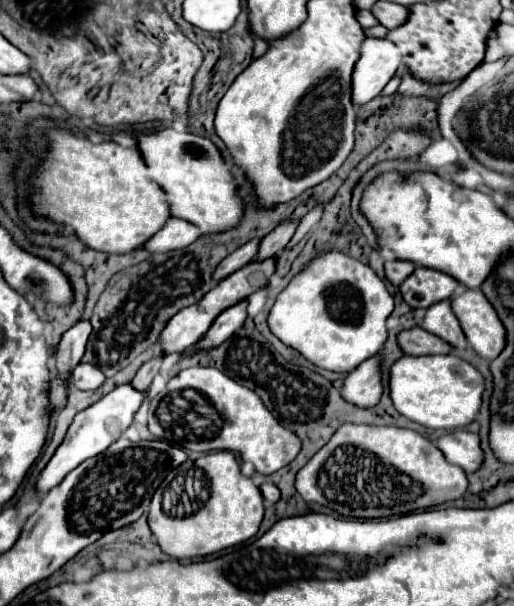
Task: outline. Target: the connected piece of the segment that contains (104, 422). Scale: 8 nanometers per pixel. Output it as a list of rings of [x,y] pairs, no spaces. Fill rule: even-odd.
[[[124,383],[124,385],[118,385],[114,391],[110,391],[108,395],[104,395],[98,403],[94,403],[88,409],[80,411],[74,417],[74,421],[72,421],[62,445],[56,449],[56,453],[52,455],[48,465],[38,475],[38,481],[34,485],[36,493],[38,495],[46,495],[52,487],[56,487],[68,475],[68,471],[76,469],[82,461],[106,451],[116,439],[120,439],[124,435],[124,431],[132,425],[134,413],[140,409],[140,405],[146,399],[146,395],[148,395],[146,391],[132,389],[130,383]]]

